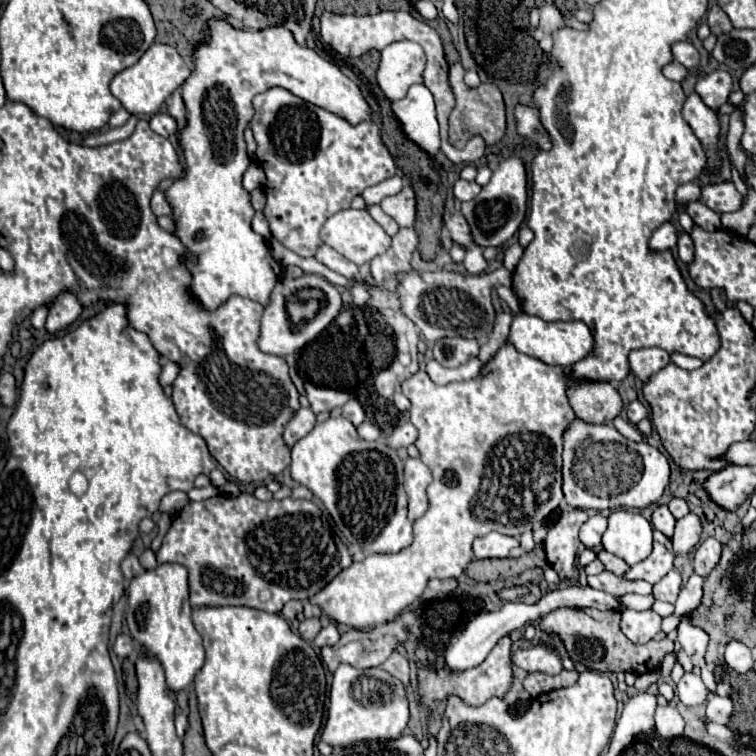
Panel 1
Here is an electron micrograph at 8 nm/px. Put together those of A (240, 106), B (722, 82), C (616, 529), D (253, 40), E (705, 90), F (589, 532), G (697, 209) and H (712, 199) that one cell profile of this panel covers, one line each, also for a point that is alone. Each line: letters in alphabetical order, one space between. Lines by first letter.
A D
B E
C
F
G
H

